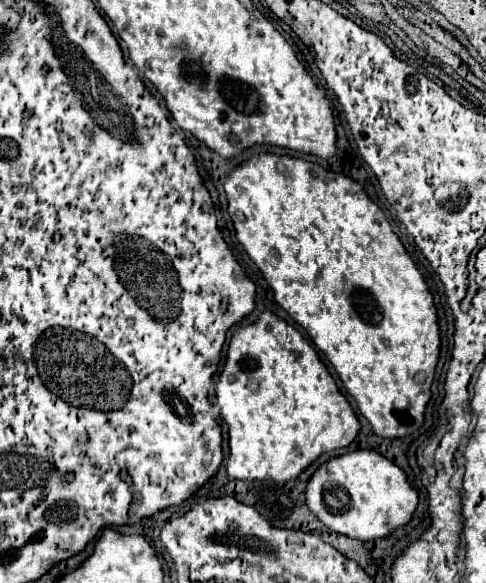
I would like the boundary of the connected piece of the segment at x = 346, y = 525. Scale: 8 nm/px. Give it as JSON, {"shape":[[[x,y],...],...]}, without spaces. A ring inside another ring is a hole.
{"shape":[[[355,449],[347,455],[329,457],[313,471],[305,489],[305,503],[329,529],[371,541],[389,535],[411,519],[417,507],[417,493],[393,461],[375,449]]]}

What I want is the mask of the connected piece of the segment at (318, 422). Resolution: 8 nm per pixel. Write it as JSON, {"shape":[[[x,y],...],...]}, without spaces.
{"shape":[[[263,311],[253,323],[233,331],[223,371],[215,383],[215,405],[229,435],[227,473],[243,481],[273,479],[283,483],[295,479],[321,453],[347,447],[359,433],[359,421],[349,401],[337,389],[317,351],[293,325],[271,311]]]}

